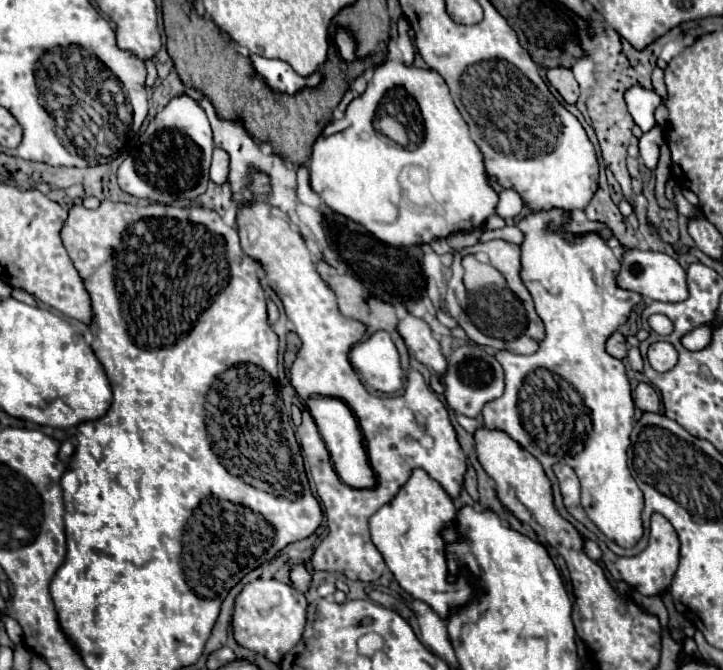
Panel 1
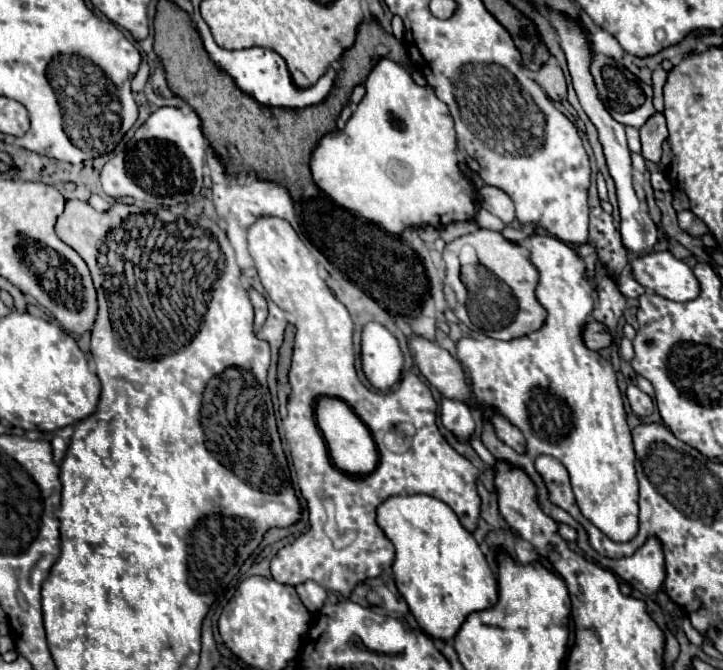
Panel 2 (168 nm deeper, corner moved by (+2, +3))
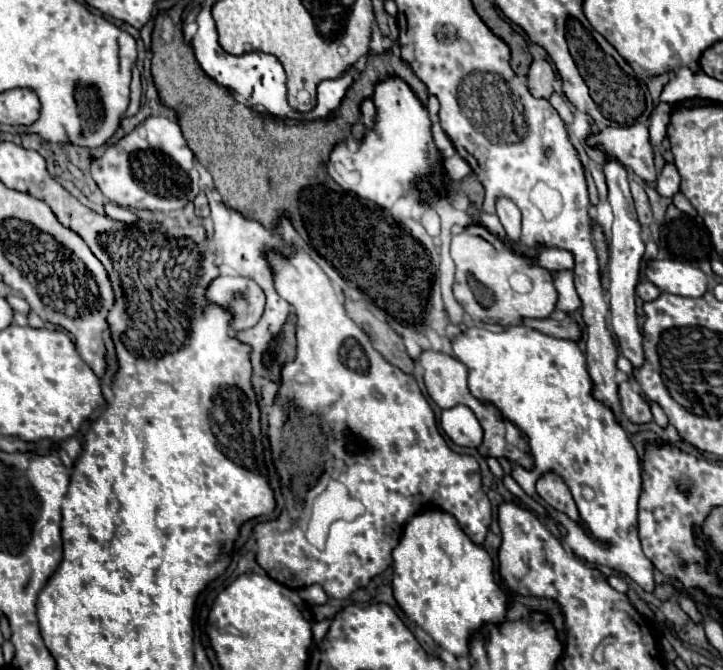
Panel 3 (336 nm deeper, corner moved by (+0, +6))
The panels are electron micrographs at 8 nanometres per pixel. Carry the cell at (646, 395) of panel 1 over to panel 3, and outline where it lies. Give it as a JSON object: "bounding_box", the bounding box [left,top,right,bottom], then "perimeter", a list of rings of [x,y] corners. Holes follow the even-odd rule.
{"bounding_box":[619,380,651,424],"perimeter":[[[625,380],[625,382],[619,384],[619,398],[621,398],[621,408],[623,408],[623,412],[627,414],[627,418],[629,418],[631,422],[635,422],[635,424],[645,424],[645,422],[651,420],[651,410],[649,410],[647,400],[631,388],[629,380]]]}

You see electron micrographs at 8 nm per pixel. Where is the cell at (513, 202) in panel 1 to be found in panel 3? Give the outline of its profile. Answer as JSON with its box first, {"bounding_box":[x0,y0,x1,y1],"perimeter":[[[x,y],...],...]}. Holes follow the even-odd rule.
{"bounding_box":[497,198,521,240],"perimeter":[[[497,198],[497,216],[511,240],[519,240],[521,234],[521,212],[509,198]]]}

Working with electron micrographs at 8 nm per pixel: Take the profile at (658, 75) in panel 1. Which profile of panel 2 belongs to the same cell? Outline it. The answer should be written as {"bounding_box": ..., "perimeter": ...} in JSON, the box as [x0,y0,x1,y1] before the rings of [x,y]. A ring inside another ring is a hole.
{"bounding_box":[653,67,667,111],"perimeter":[[[657,67],[653,71],[653,103],[657,111],[663,111],[663,85],[667,81],[667,71],[663,67]]]}

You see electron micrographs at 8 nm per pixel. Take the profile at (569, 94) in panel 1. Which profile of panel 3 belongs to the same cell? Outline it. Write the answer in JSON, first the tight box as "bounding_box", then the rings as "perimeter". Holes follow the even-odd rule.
{"bounding_box":[529,60,555,98],"perimeter":[[[535,60],[529,70],[529,90],[537,98],[551,98],[553,94],[553,82],[555,82],[555,70],[547,60]]]}

